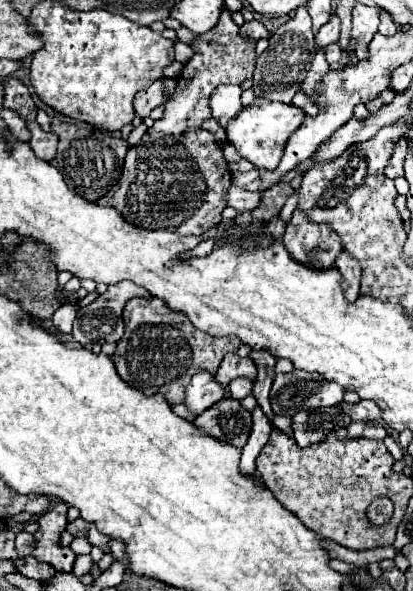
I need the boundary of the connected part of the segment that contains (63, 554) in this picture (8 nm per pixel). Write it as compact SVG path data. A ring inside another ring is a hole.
M55 504L51 510L47 510L39 518L39 530L35 536L35 550L33 556L39 562L45 562L53 566L57 572L70 573L75 562L75 552L71 548L61 546L61 534L67 526L67 506Z

